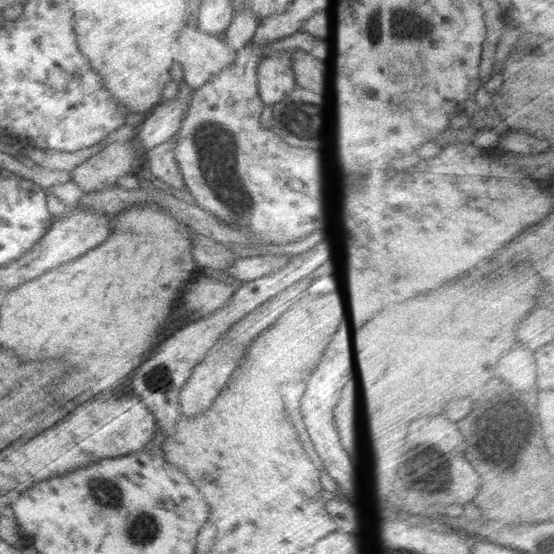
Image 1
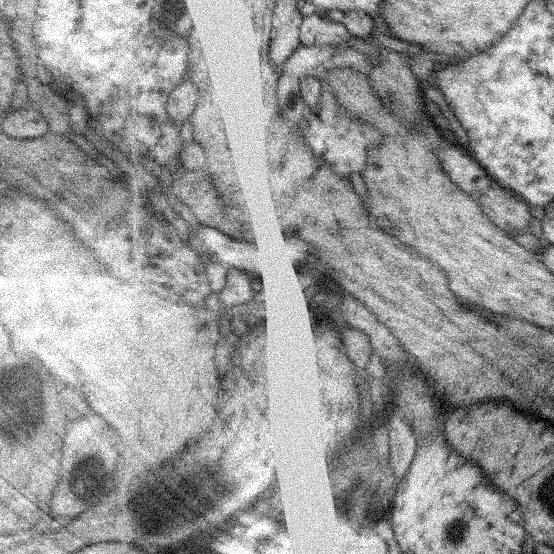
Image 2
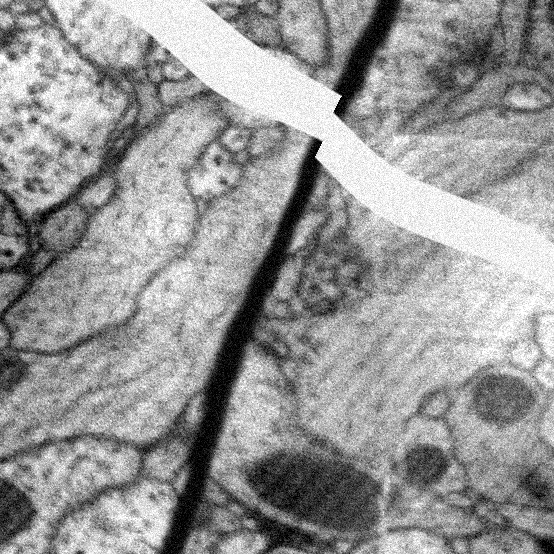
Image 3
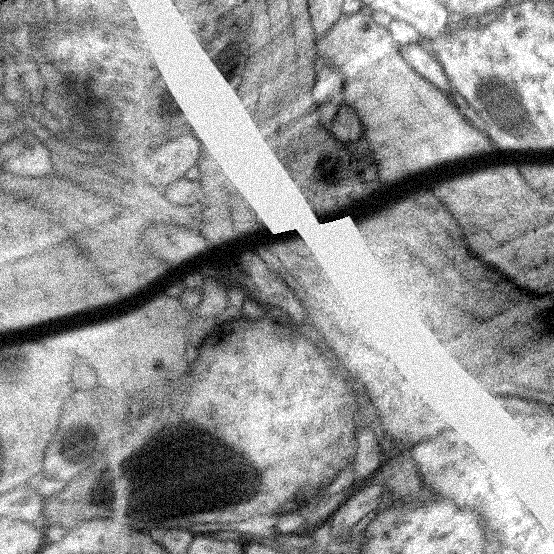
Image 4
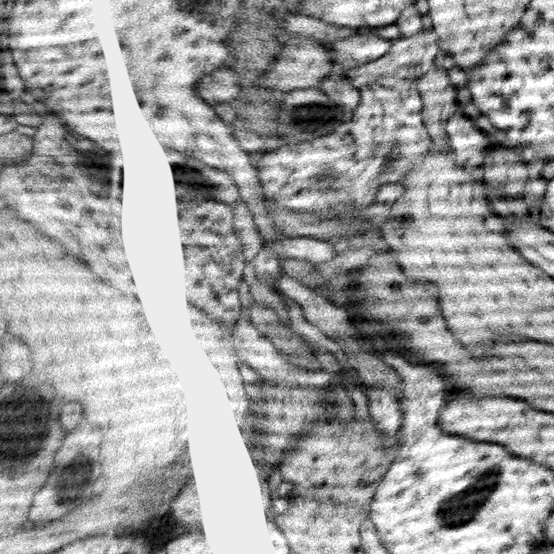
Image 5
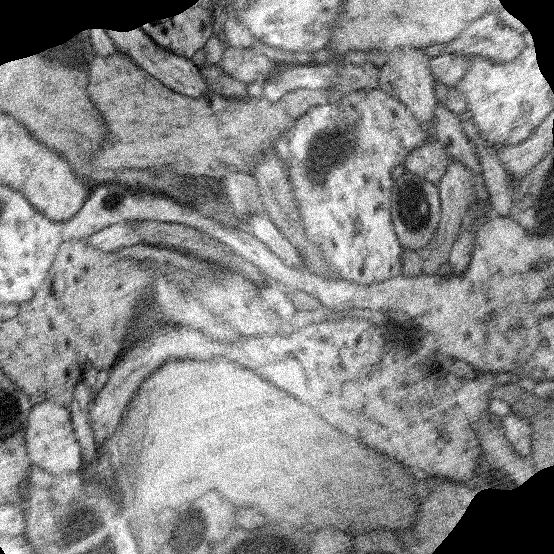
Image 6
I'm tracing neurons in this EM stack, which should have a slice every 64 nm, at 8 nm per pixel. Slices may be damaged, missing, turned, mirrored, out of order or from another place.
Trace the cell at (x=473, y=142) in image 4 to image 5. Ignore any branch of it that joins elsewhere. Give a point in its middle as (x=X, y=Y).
(x=440, y=224)

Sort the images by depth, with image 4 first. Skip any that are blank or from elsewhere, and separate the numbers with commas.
4, 3, 2, 5, 6, 1

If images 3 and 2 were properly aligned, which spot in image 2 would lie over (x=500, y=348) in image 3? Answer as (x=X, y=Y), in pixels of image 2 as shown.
(x=20, y=329)

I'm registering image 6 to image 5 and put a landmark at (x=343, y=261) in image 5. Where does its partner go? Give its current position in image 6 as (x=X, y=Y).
(x=245, y=215)

